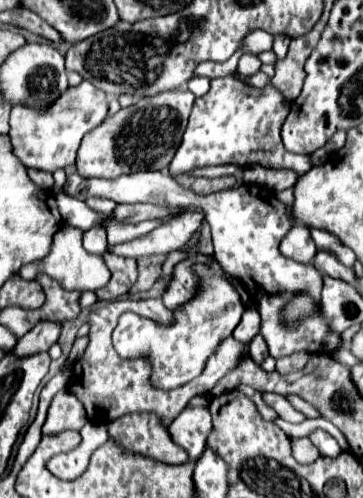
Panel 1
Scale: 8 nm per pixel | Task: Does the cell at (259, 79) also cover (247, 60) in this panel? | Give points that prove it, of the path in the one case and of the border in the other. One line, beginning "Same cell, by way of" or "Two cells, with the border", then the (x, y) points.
Two cells, with the border (236, 73), (244, 75), (244, 77), (251, 77), (253, 76), (253, 74), (256, 74), (258, 71), (260, 71)

